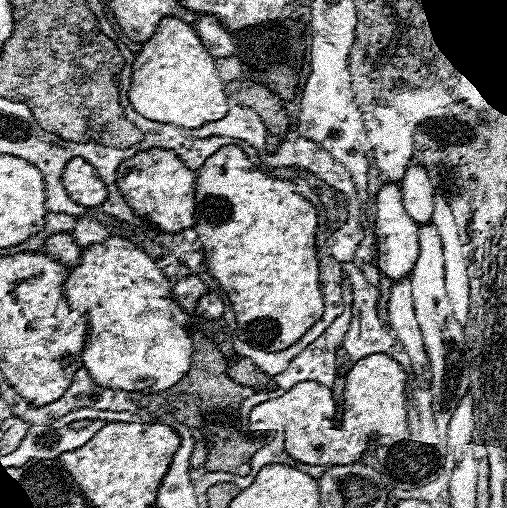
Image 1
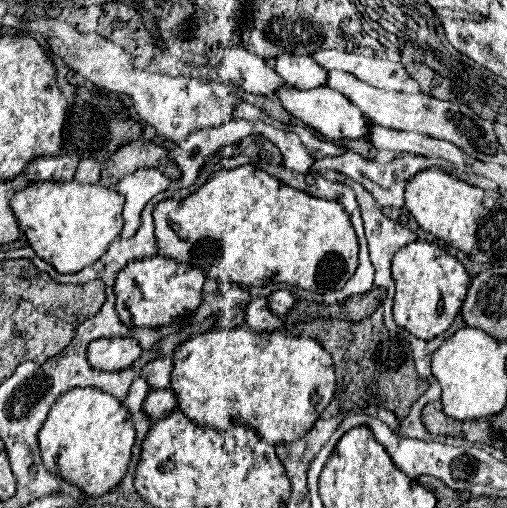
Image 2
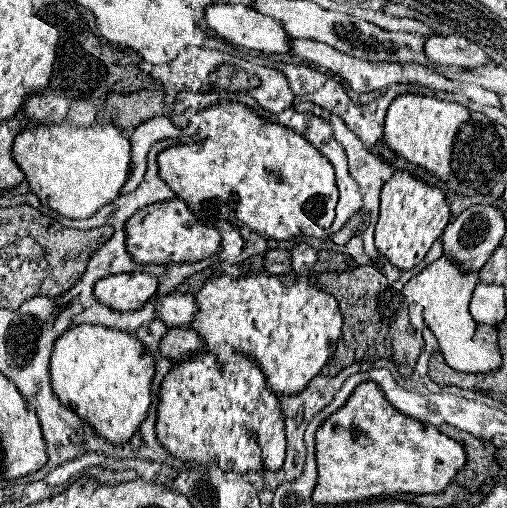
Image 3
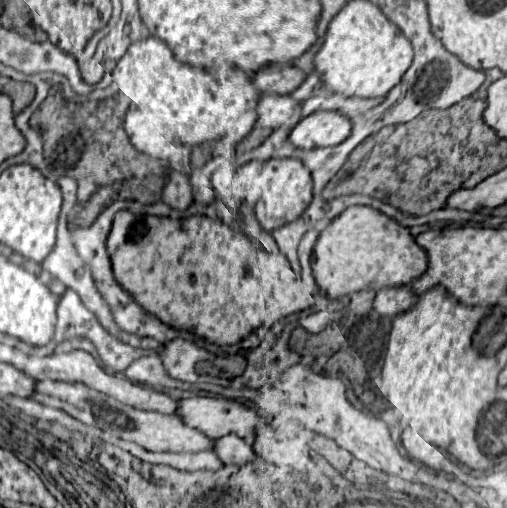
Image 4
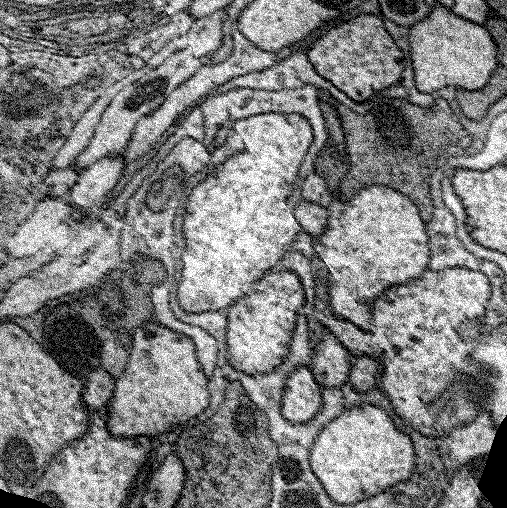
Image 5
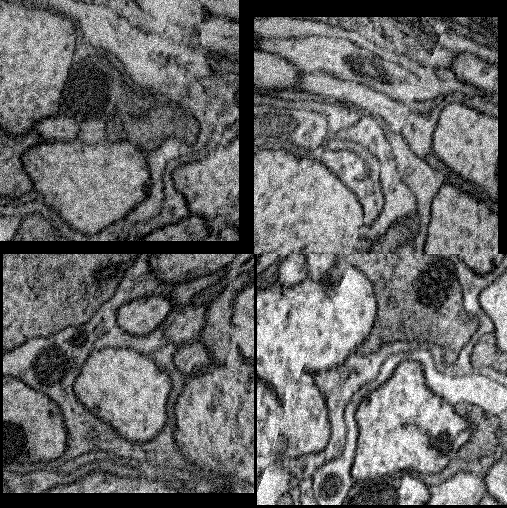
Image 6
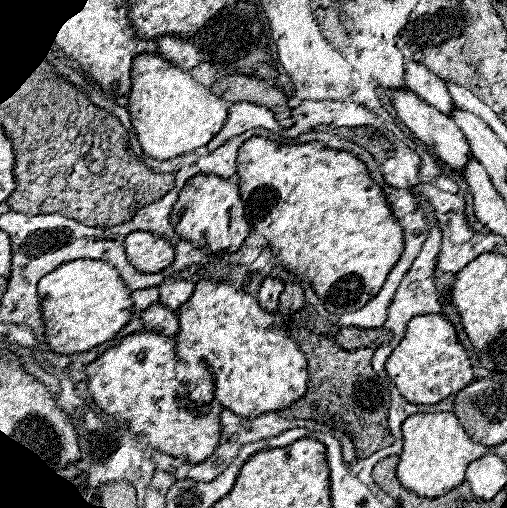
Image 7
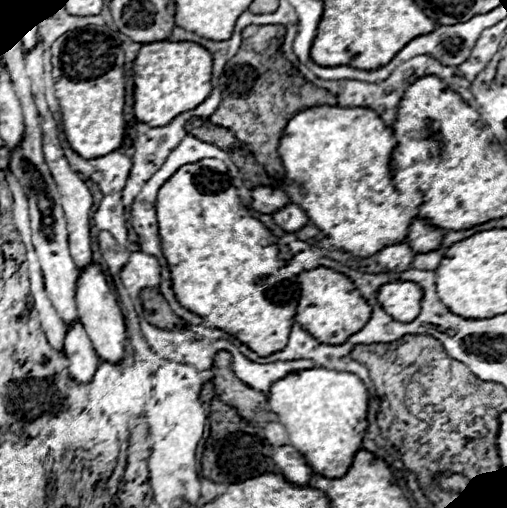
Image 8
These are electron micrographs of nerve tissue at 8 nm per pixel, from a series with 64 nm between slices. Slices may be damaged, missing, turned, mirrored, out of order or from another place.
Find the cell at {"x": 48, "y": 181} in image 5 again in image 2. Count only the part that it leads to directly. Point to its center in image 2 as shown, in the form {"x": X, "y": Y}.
{"x": 301, "y": 72}

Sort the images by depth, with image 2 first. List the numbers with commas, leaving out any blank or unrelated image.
2, 1, 7, 8, 3, 4, 6, 5

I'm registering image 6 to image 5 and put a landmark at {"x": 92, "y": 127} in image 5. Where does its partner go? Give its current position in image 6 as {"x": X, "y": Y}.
{"x": 300, "y": 33}

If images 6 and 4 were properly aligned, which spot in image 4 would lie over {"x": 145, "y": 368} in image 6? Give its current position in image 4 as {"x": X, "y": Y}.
{"x": 331, "y": 77}

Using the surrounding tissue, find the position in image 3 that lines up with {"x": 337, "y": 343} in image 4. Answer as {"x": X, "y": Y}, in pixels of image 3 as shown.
{"x": 140, "y": 100}

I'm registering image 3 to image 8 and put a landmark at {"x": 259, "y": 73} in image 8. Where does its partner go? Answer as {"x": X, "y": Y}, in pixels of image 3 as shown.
{"x": 381, "y": 325}

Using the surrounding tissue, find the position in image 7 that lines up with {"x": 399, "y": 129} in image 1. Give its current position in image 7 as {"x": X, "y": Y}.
{"x": 383, "y": 51}

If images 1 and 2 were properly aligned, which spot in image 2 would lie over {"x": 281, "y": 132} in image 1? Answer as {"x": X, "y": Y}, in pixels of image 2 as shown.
{"x": 170, "y": 155}

